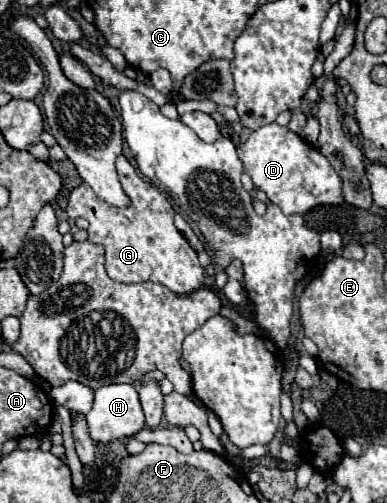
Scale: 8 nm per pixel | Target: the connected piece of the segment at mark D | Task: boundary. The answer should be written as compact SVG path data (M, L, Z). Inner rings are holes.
M273 122L253 130L249 140L239 146L239 158L253 184L285 214L307 214L311 208L321 204L339 206L345 202L343 180L329 160L285 126Z

